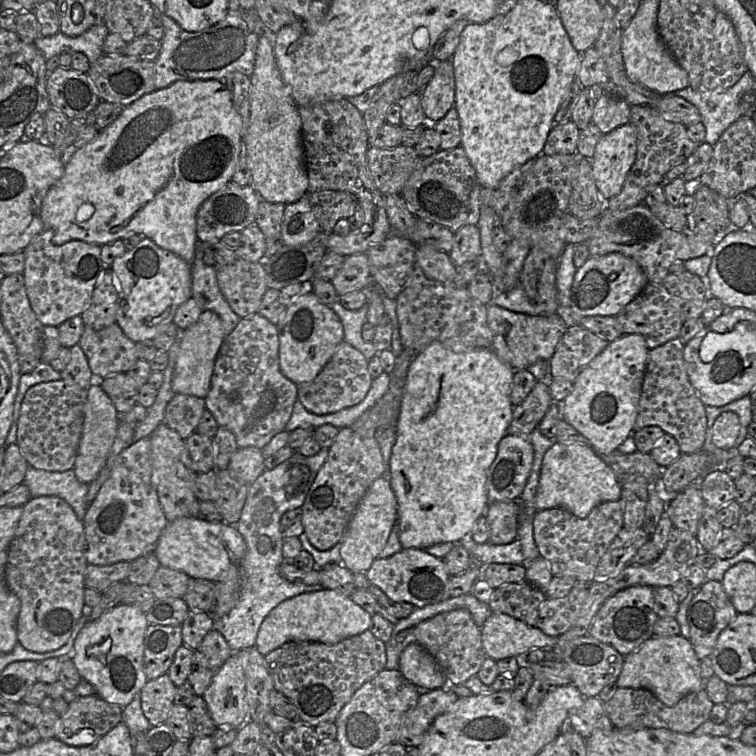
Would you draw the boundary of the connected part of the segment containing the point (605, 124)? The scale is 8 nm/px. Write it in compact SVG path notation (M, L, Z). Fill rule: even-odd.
M603 93L595 102L592 123L602 134L609 133L630 121L630 108L631 105L623 98Z

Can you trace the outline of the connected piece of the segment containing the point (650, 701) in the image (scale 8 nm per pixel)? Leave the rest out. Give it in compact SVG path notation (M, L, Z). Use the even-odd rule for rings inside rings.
M620 687L616 690L613 697L604 704L606 714L614 729L663 728L683 734L691 734L702 723L707 721L713 706L714 703L709 699L705 689L691 692L685 695L676 705L668 707L646 689Z

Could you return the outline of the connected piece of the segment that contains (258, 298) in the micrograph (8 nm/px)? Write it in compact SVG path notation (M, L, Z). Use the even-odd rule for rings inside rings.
M236 258L232 264L217 267L216 274L223 296L240 318L258 313L268 289L262 262Z

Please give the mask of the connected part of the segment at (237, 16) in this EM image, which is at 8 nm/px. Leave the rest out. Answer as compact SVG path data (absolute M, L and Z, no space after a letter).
M254 8L228 12L224 19L205 29L189 32L170 17L154 9L164 28L161 48L155 63L155 89L168 87L175 81L224 79L231 72L251 76L259 37L273 34L260 20Z

